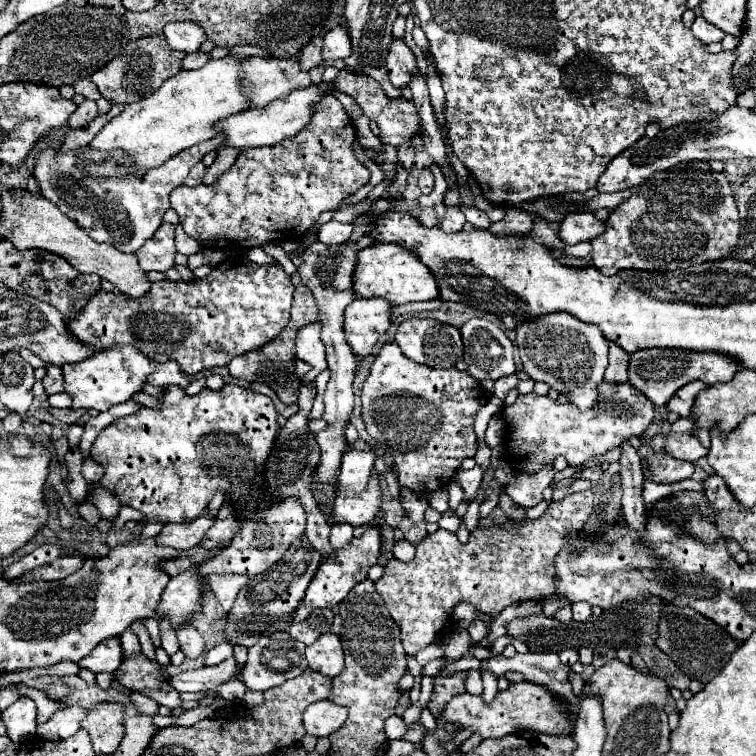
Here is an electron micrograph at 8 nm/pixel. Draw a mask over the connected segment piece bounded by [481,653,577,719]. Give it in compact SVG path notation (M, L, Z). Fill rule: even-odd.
M517 653L513 659L499 655L491 657L489 661L483 661L481 669L489 669L497 677L505 671L523 673L525 681L545 685L545 689L557 693L557 697L565 697L565 701L569 701L569 715L577 719L577 697L573 695L571 683L567 679L571 667L563 665L557 653Z

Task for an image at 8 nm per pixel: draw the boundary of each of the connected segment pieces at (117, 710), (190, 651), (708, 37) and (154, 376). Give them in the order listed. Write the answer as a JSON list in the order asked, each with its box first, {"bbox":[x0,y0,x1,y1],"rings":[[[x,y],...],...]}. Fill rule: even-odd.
[{"bbox":[81,703,125,755],"rings":[[[99,703],[87,709],[87,717],[81,723],[91,737],[95,755],[113,755],[123,739],[123,713],[125,707],[119,703]]]},{"bbox":[177,625,205,659],"rings":[[[183,625],[179,631],[177,631],[177,637],[179,637],[179,645],[181,645],[181,651],[185,653],[187,659],[195,659],[204,652],[205,642],[201,633],[197,632],[195,627],[191,625]]]},{"bbox":[691,17,725,45],"rings":[[[697,17],[697,19],[695,19],[691,31],[693,31],[693,35],[695,35],[697,39],[701,39],[705,45],[709,45],[709,43],[713,43],[713,41],[723,41],[723,37],[725,37],[725,33],[723,33],[721,29],[717,29],[715,25],[707,23],[703,17]]]},{"bbox":[147,361,189,387],"rings":[[[167,361],[167,363],[159,363],[157,369],[149,375],[147,379],[151,385],[155,387],[167,387],[167,385],[177,385],[177,387],[187,387],[189,385],[189,377],[185,373],[181,373],[179,365],[175,361]]]}]

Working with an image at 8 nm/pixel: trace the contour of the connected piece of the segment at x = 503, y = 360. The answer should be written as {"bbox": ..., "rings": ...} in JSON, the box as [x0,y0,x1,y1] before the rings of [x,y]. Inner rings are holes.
{"bbox":[461,317,515,381],"rings":[[[483,317],[469,319],[461,327],[461,337],[465,345],[463,361],[471,377],[477,381],[495,381],[515,373],[513,343],[495,323]]]}

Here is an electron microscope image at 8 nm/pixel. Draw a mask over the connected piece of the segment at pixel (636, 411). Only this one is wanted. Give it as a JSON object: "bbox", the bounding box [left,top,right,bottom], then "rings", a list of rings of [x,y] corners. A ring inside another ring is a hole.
{"bbox":[501,381,655,475],"rings":[[[603,381],[597,409],[579,411],[573,403],[563,405],[547,395],[527,393],[519,395],[513,405],[505,405],[501,417],[505,421],[503,457],[509,461],[511,469],[535,475],[545,465],[553,465],[559,455],[563,455],[571,467],[581,467],[619,447],[621,441],[633,435],[641,437],[655,417],[655,407],[643,393],[637,393],[633,385],[609,385],[609,381]]]}

